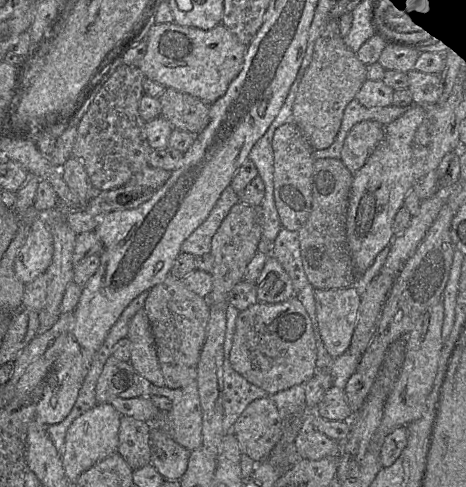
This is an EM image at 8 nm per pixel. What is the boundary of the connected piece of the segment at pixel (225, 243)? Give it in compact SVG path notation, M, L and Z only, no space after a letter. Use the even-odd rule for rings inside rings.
M237 203L224 218L211 241L210 253L214 257L212 270L212 290L208 297L210 305L228 303L228 298L235 285L243 280L248 264L258 252L258 244L262 239L262 226L258 218L258 210L245 203Z

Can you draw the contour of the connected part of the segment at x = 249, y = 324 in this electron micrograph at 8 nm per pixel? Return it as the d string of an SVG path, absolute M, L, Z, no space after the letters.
M295 296L280 303L257 302L239 313L230 352L231 365L269 395L308 382L318 371L316 358L311 318Z

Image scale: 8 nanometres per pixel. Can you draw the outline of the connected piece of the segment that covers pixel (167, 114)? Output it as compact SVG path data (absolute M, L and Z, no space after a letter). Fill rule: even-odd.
M166 88L159 97L161 103L161 116L170 122L174 129L199 134L209 124L210 104L190 94L177 91L173 88Z

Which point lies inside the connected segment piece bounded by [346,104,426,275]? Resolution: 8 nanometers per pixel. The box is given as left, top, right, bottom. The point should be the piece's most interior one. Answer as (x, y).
(379, 189)

